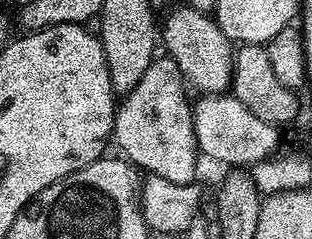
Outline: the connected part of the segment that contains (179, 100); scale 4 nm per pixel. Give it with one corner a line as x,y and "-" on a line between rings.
167,54
153,58
141,80
118,103
112,130
114,143
117,142
120,153
133,166
173,184
187,184
197,178
199,153
193,128
193,106
185,92
187,86
177,62

